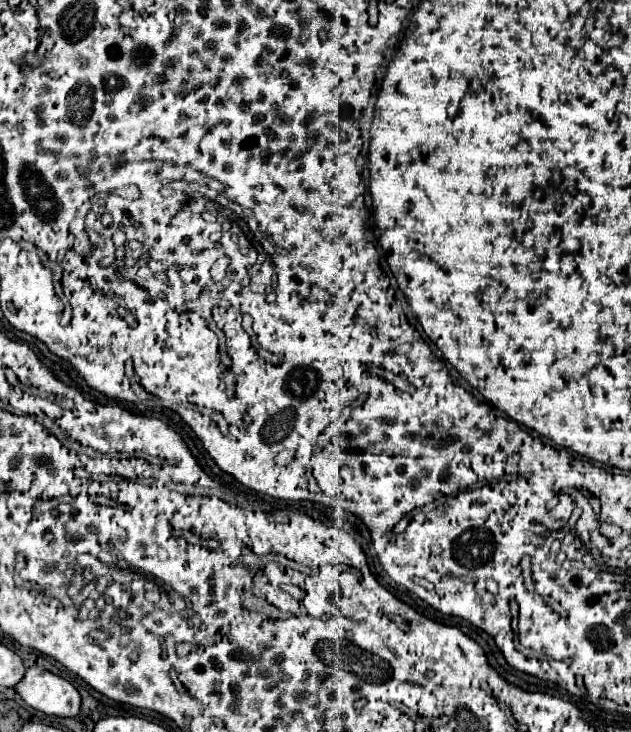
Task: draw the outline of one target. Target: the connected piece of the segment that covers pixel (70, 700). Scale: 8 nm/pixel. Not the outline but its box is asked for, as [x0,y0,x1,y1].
[16,666,80,716]

